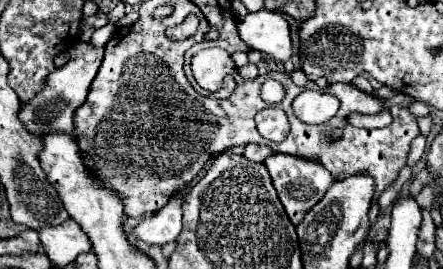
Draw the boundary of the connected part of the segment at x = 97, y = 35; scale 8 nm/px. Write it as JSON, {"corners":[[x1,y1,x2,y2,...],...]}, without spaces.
{"corners":[[106,25,106,27,102,27,102,29,96,29,94,31,94,35,88,39,88,43,90,45,94,45,94,47,104,47,106,43,108,43,108,39,112,37,112,33,116,31,116,27,114,25]]}

